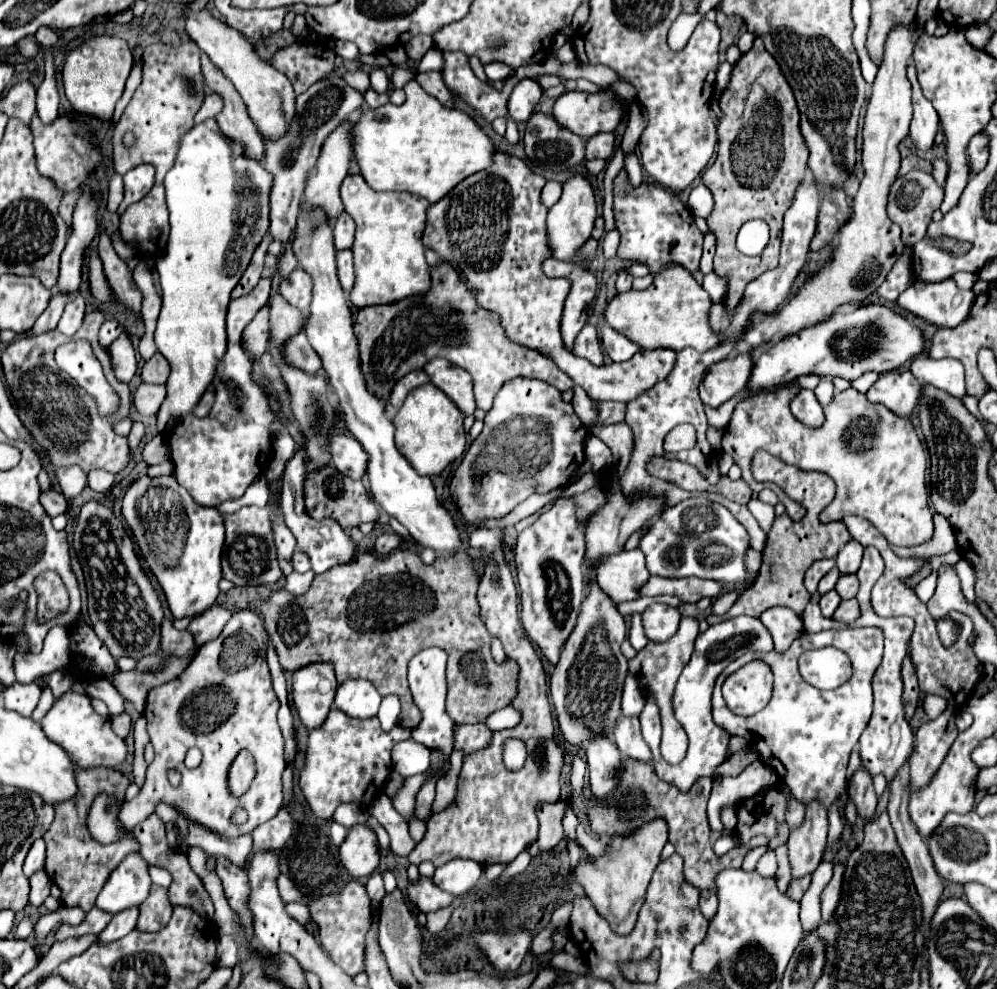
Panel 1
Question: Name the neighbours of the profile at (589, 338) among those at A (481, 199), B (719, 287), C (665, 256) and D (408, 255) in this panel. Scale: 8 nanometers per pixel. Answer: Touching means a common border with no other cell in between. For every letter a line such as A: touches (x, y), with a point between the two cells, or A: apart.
A: touches (585, 358)
B: apart
C: apart
D: apart

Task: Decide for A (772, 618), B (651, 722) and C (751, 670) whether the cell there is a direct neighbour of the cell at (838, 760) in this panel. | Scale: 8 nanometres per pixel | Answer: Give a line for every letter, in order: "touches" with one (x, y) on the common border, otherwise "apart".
A: touches (791, 644)
B: touches (715, 683)
C: touches (737, 670)

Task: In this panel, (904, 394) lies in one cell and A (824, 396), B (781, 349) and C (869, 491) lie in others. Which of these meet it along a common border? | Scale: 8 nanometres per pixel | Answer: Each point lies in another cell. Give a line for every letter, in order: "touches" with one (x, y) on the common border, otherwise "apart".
A: apart
B: touches (889, 371)
C: touches (885, 408)

